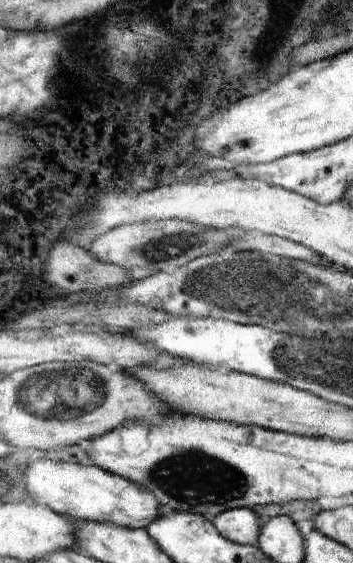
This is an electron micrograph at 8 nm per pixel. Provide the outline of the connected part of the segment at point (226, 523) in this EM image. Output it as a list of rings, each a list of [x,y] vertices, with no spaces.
[[[228,509],[212,519],[214,527],[226,540],[239,545],[257,545],[259,539],[259,513],[241,509]]]

